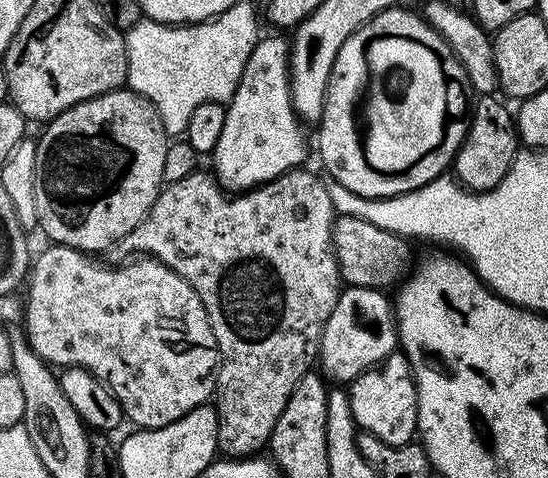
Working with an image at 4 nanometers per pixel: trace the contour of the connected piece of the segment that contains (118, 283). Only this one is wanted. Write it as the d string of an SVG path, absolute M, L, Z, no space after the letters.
M61 245L47 246L47 251L37 252L32 263L32 270L28 275L28 286L26 291L26 327L24 334L26 341L32 345L34 352L41 357L45 363L49 363L58 369L67 367L83 367L90 371L106 388L114 394L116 401L122 407L122 414L127 420L134 422L133 426L138 429L149 429L151 427L163 427L180 417L184 417L192 409L203 406L206 399L211 398L212 384L216 379L218 369L218 346L212 325L208 321L208 313L200 301L200 297L184 281L184 277L177 275L172 269L165 267L158 259L149 257L134 257L123 267L109 267L106 263L97 263L97 258L89 254L77 251L75 247L64 247Z

